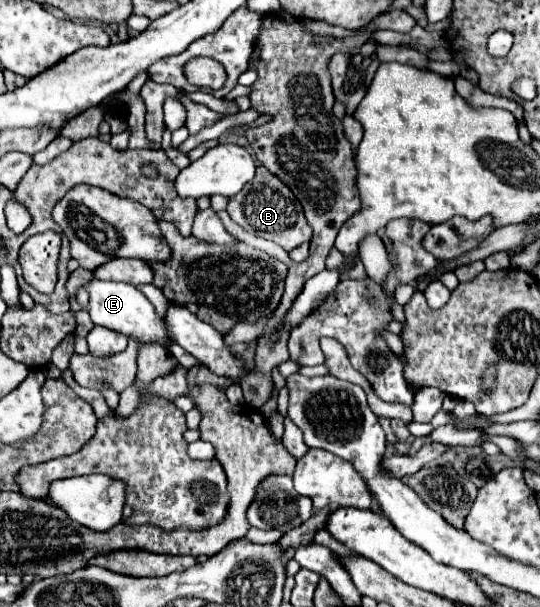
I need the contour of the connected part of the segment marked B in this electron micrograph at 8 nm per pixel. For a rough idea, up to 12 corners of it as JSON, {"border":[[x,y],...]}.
{"border":[[265,167],[229,199],[245,231],[291,251],[311,239],[301,203]]}

